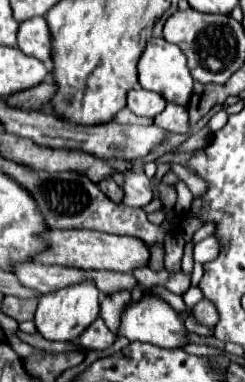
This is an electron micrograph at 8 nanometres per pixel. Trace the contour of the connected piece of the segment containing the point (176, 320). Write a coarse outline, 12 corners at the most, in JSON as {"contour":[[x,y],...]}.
{"contour":[[156,295],[130,303],[120,335],[164,349],[190,343],[182,317]]}

